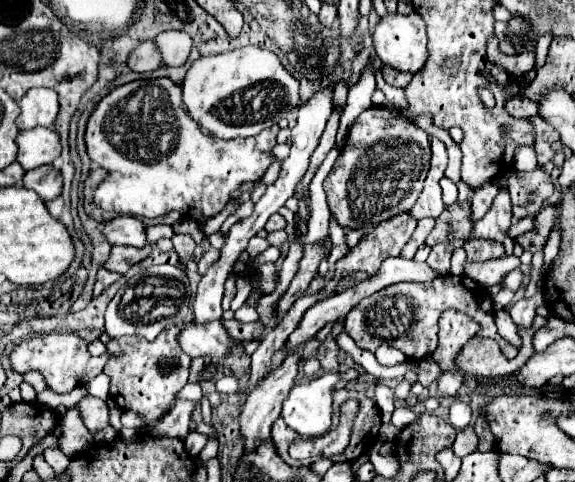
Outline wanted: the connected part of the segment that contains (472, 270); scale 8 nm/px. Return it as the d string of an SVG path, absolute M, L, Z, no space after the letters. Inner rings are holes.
M503 256L501 260L489 260L485 264L465 264L465 276L469 276L471 280L475 280L477 284L489 288L499 284L501 276L505 276L505 272L511 272L513 268L519 268L521 262L517 256Z

